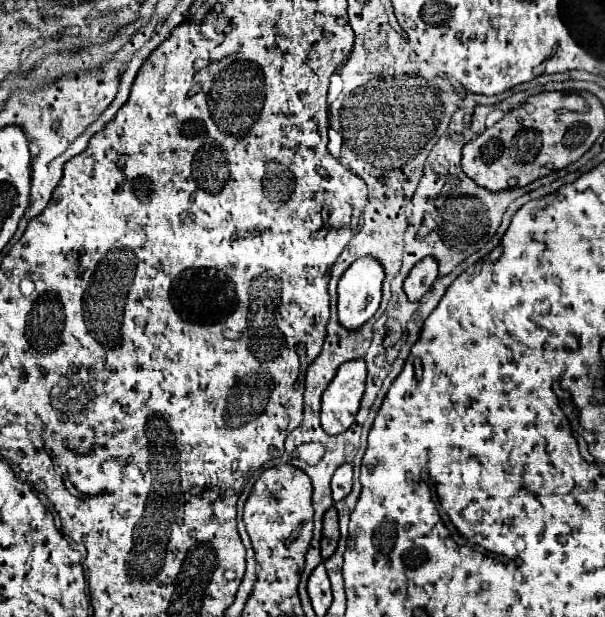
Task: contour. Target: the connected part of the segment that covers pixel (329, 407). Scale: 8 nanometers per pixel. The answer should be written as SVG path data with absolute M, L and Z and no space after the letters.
M350 360L338 368L336 376L322 394L322 428L328 434L346 432L360 408L366 382L364 360Z

